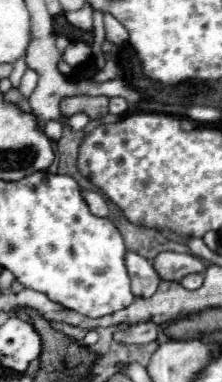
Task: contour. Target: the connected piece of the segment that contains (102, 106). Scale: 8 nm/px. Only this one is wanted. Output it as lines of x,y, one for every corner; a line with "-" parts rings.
70,96
60,102
60,110
64,116
84,112
90,118
102,118
108,114
108,96

